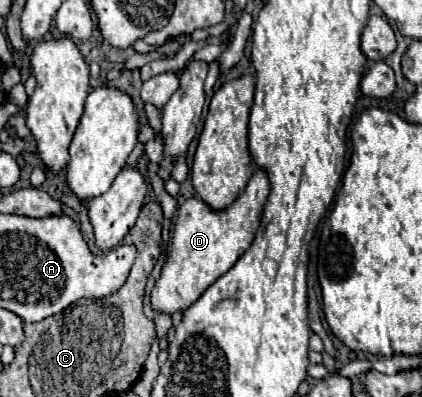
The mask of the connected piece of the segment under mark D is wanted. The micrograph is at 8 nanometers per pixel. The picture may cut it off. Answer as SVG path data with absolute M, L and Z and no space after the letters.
M257 170L251 176L247 188L225 212L213 212L197 196L185 200L179 206L169 256L161 268L159 280L151 290L151 308L155 312L167 316L173 316L175 312L185 312L191 304L195 304L201 298L201 294L217 278L221 278L237 262L237 258L253 242L267 194L269 194L269 180L265 172Z

